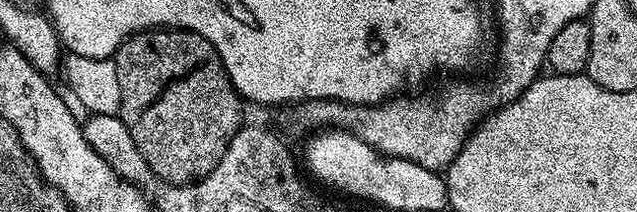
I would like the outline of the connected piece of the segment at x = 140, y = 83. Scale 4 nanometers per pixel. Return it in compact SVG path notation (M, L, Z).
M152 29L130 35L113 56L120 89L118 117L129 129L135 148L145 157L152 176L172 185L203 179L225 157L233 137L244 126L241 98L213 45L192 31Z

